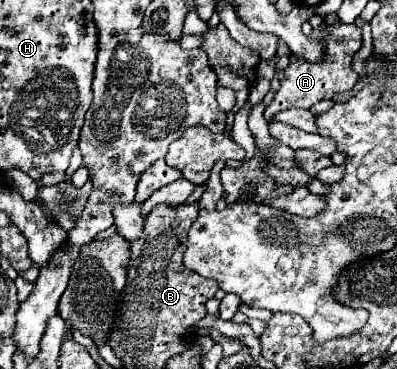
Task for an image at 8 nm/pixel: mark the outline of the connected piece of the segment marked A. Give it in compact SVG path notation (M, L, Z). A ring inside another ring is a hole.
M322 24L320 30L312 30L312 34L308 36L312 40L318 40L324 46L324 56L320 62L308 62L300 56L290 56L290 64L284 72L284 80L280 82L280 88L274 94L272 104L266 108L264 116L270 122L272 114L280 112L280 110L288 110L288 108L310 108L312 104L324 100L324 98L334 98L340 96L348 90L354 88L354 84L358 82L358 74L352 70L352 60L354 54L362 48L362 32L356 24L336 24L336 26L328 26Z

